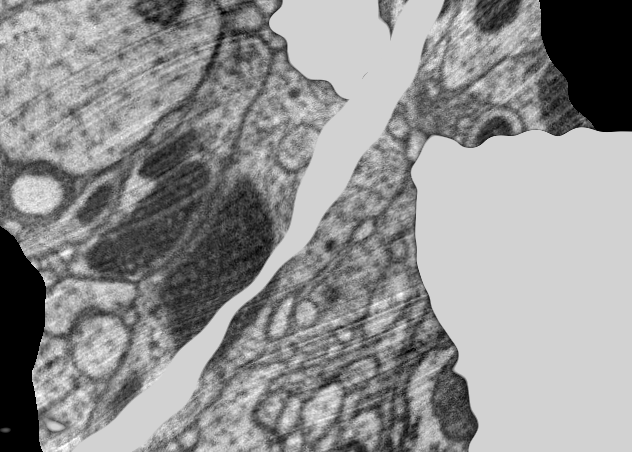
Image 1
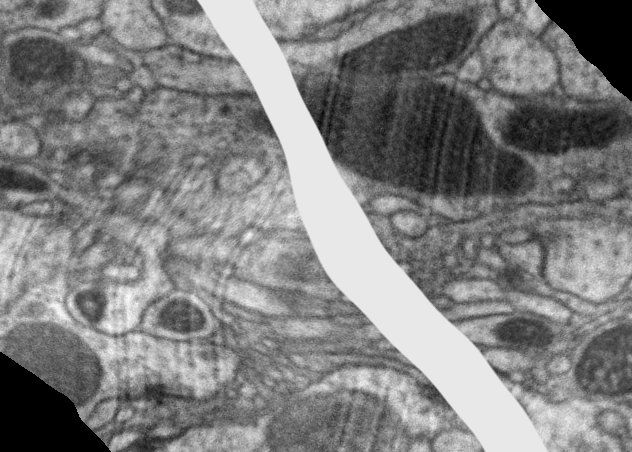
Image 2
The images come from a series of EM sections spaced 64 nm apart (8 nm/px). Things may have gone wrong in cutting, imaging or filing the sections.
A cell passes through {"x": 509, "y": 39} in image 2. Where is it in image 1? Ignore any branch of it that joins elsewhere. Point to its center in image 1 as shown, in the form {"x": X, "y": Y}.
{"x": 101, "y": 348}

